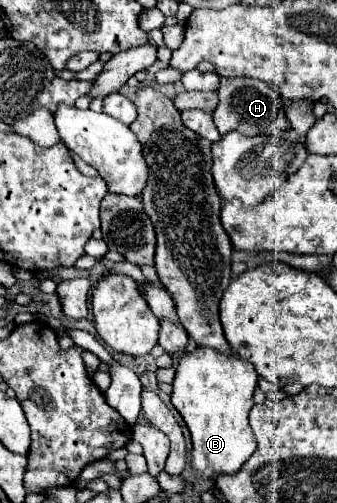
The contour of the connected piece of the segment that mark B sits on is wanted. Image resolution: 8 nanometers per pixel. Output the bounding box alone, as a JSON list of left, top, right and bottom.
[172,347,258,479]

